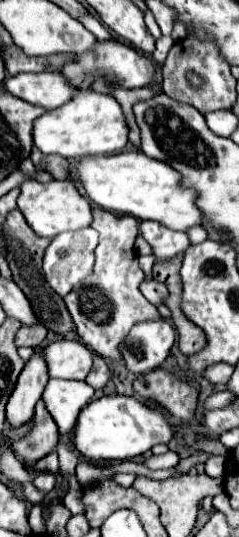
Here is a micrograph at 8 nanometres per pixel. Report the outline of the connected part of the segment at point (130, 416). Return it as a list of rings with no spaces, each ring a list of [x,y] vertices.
[[[105,395],[91,401],[81,409],[75,425],[75,447],[93,461],[127,461],[153,449],[153,445],[167,445],[175,431],[167,417],[151,405],[137,401],[135,397]]]

